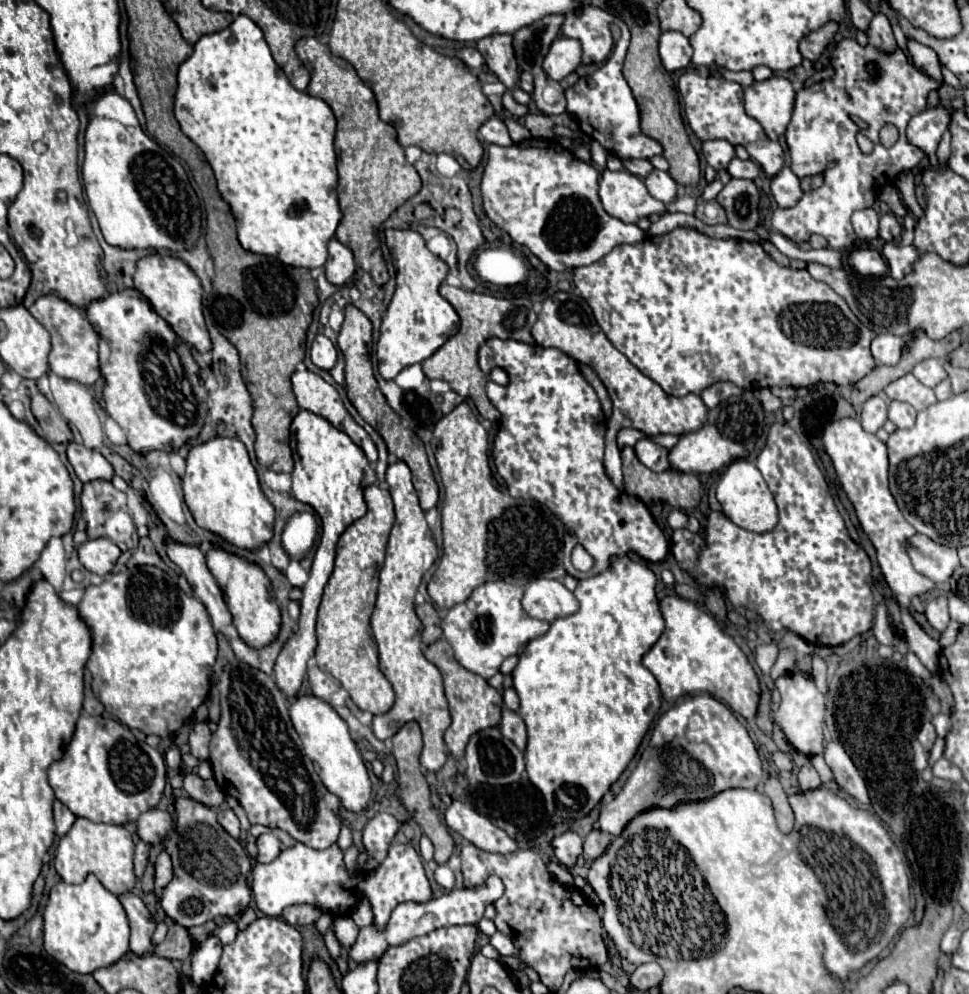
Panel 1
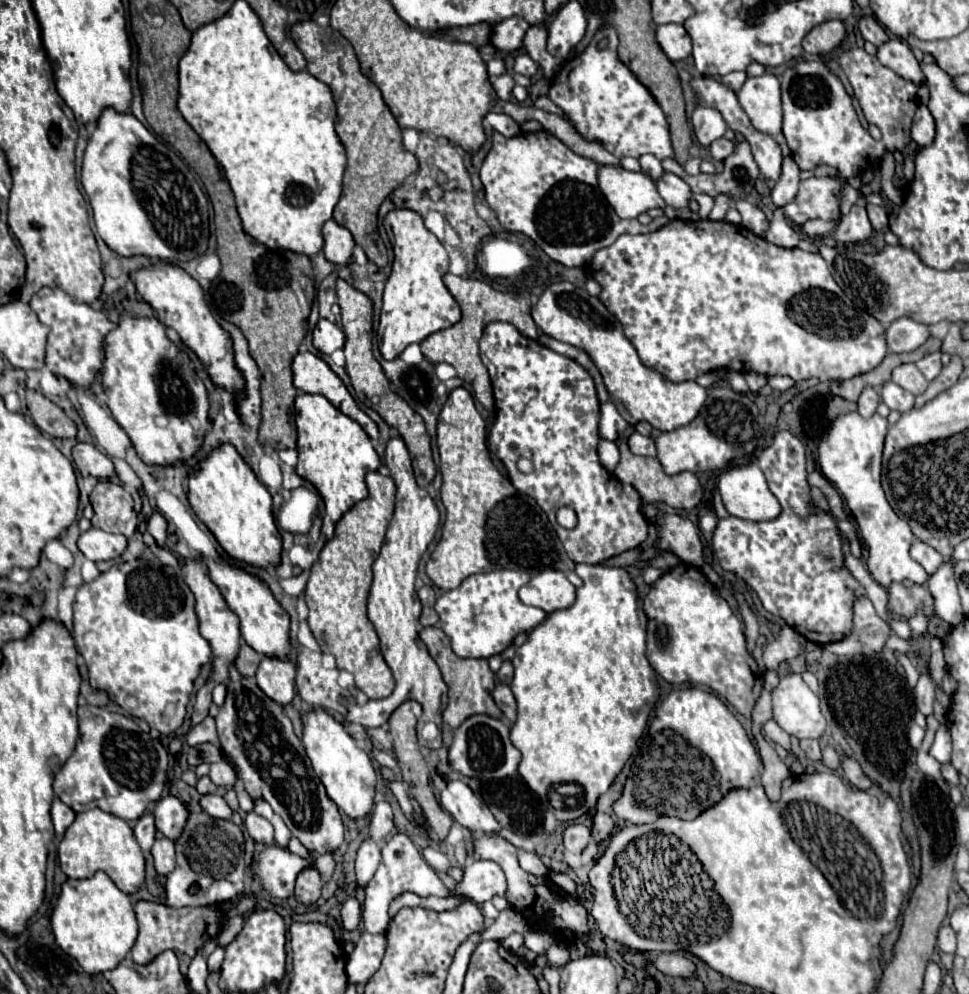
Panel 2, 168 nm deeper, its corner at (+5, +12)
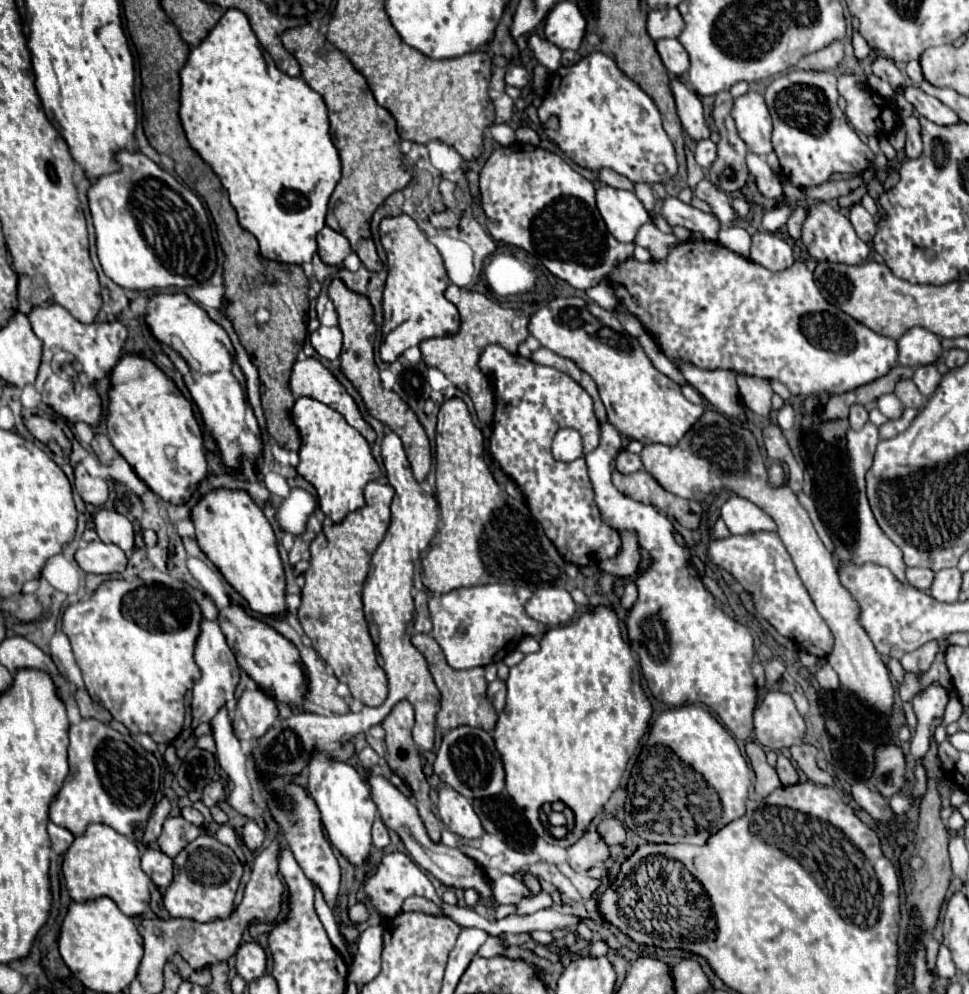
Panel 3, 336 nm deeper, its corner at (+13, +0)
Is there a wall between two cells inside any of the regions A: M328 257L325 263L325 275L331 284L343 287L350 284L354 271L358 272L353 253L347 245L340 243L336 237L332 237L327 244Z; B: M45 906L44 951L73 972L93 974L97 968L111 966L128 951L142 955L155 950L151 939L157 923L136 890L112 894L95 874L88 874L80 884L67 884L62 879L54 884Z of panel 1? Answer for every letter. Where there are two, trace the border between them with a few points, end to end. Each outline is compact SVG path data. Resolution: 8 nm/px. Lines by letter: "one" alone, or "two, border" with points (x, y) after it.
A: one
B: two, border (118, 895), (117, 900), (125, 911), (128, 921), (129, 950)

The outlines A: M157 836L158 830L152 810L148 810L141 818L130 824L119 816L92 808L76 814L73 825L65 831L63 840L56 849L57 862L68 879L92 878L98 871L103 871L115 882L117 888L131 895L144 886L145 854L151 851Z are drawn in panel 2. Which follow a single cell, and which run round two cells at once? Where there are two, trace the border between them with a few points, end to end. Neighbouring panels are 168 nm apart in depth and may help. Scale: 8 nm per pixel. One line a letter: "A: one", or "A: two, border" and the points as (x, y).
A: two, border (133, 824), (133, 835), (144, 854)

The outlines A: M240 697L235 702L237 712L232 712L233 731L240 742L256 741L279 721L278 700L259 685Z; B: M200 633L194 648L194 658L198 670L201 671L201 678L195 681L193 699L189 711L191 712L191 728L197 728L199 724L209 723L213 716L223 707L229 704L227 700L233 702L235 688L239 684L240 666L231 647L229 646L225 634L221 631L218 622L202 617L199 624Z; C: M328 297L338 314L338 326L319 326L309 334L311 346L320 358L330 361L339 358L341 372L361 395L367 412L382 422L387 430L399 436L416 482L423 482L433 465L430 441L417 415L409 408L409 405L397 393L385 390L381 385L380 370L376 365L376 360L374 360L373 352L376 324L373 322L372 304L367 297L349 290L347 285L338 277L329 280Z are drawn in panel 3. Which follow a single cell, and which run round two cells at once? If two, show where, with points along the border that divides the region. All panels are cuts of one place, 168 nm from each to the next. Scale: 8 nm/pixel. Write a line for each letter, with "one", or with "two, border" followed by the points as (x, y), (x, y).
A: one
B: one
C: two, border (338, 326), (341, 334), (341, 351), (338, 357)

